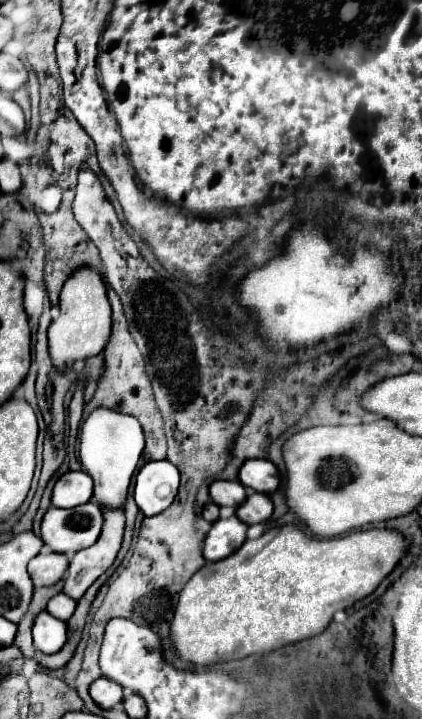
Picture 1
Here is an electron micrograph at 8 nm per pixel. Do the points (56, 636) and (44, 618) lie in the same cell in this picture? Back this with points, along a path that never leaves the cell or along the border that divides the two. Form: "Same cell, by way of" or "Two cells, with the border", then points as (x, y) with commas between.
Same cell, by way of (50, 626)

